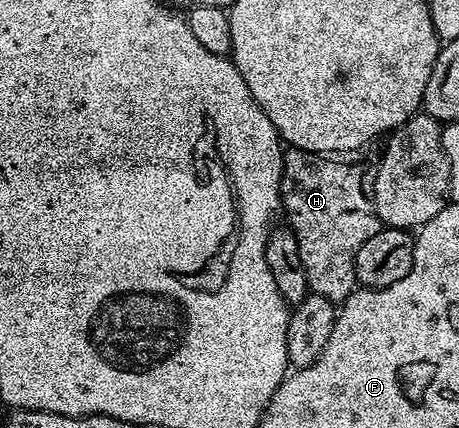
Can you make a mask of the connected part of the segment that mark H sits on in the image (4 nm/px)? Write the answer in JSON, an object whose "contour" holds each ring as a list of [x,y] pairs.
{"contour":[[[289,148],[284,154],[280,199],[282,202],[282,213],[288,216],[288,218],[286,218],[286,224],[289,229],[294,231],[294,235],[296,236],[298,255],[302,255],[302,267],[306,267],[306,279],[308,280],[309,290],[318,295],[322,295],[326,299],[330,299],[333,303],[344,302],[358,285],[356,279],[356,256],[358,255],[358,247],[362,247],[362,243],[366,243],[366,239],[370,239],[370,235],[374,235],[376,230],[381,228],[380,221],[376,217],[376,210],[372,207],[369,190],[366,188],[366,177],[364,181],[363,175],[360,174],[359,167],[351,165],[348,159],[337,159],[332,155],[308,153],[305,149]]]}

